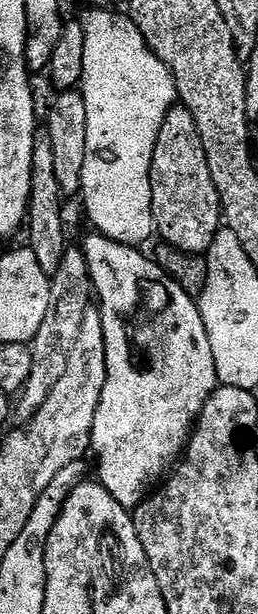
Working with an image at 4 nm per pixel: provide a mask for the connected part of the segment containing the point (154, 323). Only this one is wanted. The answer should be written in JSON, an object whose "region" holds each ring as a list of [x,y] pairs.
{"region":[[[90,233],[81,242],[81,250],[85,261],[89,265],[91,282],[100,313],[103,314],[103,328],[105,329],[105,361],[107,362],[107,376],[105,377],[105,389],[101,393],[101,401],[97,405],[97,417],[93,417],[93,429],[91,430],[91,451],[99,458],[98,482],[117,501],[117,505],[128,509],[134,509],[152,494],[153,489],[160,486],[161,480],[172,470],[173,464],[182,456],[193,430],[193,424],[203,412],[203,406],[209,401],[209,397],[215,392],[219,383],[217,377],[217,365],[213,361],[213,347],[209,345],[209,333],[205,333],[205,321],[199,312],[198,302],[177,281],[173,281],[155,264],[154,258],[142,255],[139,247],[126,247],[123,243],[113,241],[109,237],[98,233]]]}

